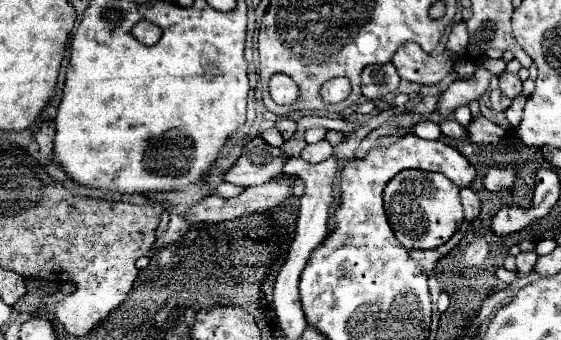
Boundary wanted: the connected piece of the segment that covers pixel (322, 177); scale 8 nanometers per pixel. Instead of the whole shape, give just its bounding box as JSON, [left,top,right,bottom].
[285,156,341,284]

